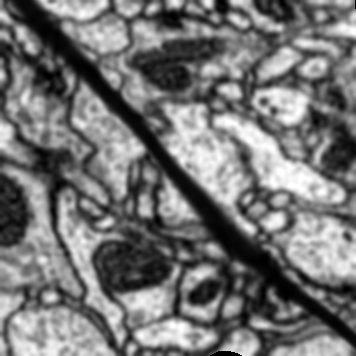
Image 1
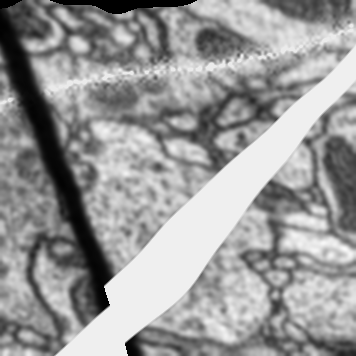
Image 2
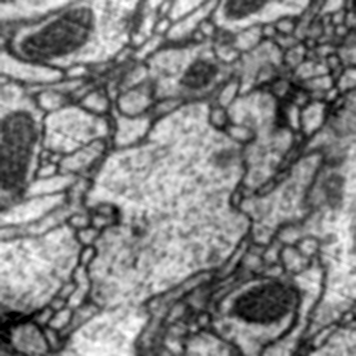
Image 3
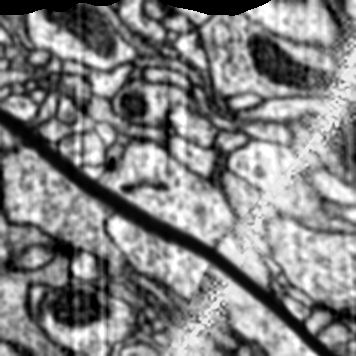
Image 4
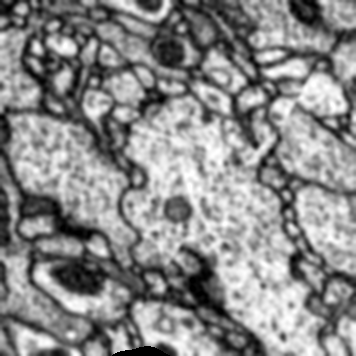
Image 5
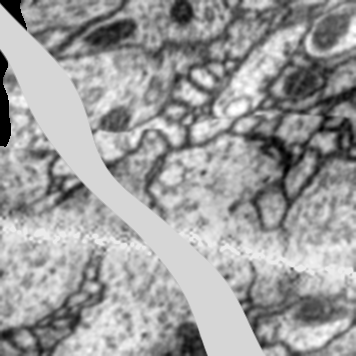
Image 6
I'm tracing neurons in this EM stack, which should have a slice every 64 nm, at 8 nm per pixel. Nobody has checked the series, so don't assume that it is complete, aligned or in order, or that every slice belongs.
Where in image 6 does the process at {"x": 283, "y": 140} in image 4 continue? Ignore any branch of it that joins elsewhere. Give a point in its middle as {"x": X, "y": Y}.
{"x": 177, "y": 112}

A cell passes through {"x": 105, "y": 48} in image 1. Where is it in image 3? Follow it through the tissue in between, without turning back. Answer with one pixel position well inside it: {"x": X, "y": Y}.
{"x": 247, "y": 40}

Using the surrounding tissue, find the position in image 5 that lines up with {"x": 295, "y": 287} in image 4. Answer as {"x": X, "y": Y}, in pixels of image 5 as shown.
{"x": 318, "y": 254}

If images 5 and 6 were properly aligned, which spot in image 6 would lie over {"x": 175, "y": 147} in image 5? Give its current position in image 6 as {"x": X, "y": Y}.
{"x": 234, "y": 183}

